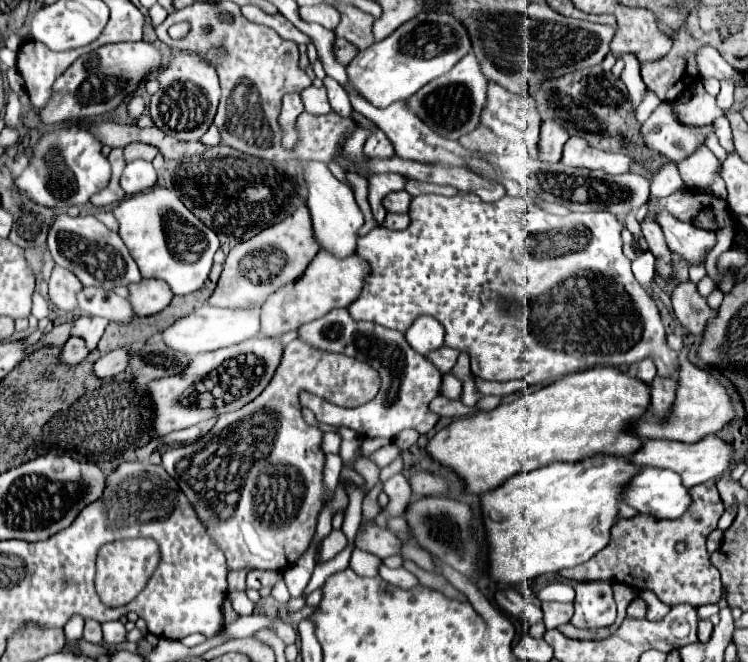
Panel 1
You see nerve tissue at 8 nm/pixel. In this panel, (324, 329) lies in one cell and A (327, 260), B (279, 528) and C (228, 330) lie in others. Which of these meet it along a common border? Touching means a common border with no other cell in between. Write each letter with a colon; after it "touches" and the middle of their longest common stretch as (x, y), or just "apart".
A: touches (322, 316)
B: touches (347, 356)
C: apart

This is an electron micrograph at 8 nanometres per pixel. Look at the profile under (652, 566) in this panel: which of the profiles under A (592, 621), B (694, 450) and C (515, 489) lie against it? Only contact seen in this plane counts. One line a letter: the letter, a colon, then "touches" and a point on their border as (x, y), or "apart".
A: touches (590, 580)
B: touches (703, 482)
C: touches (594, 554)

